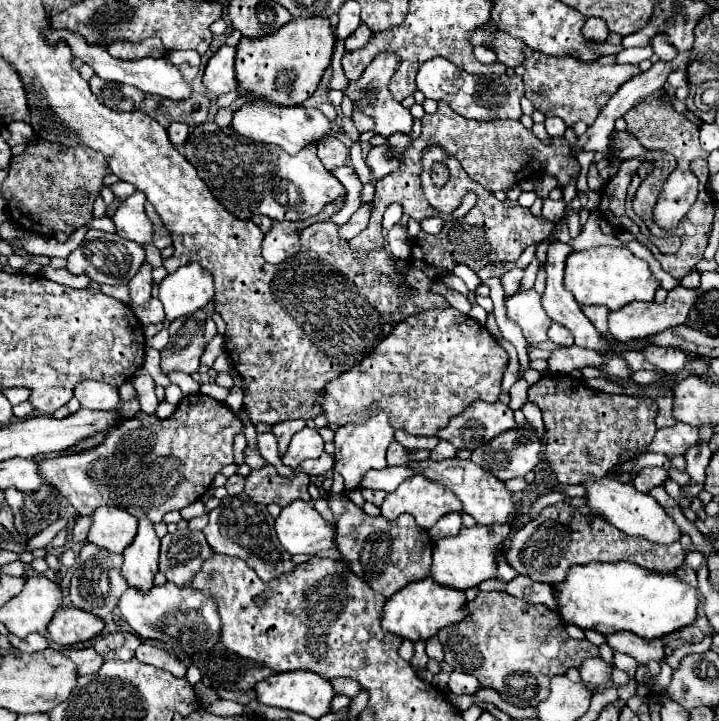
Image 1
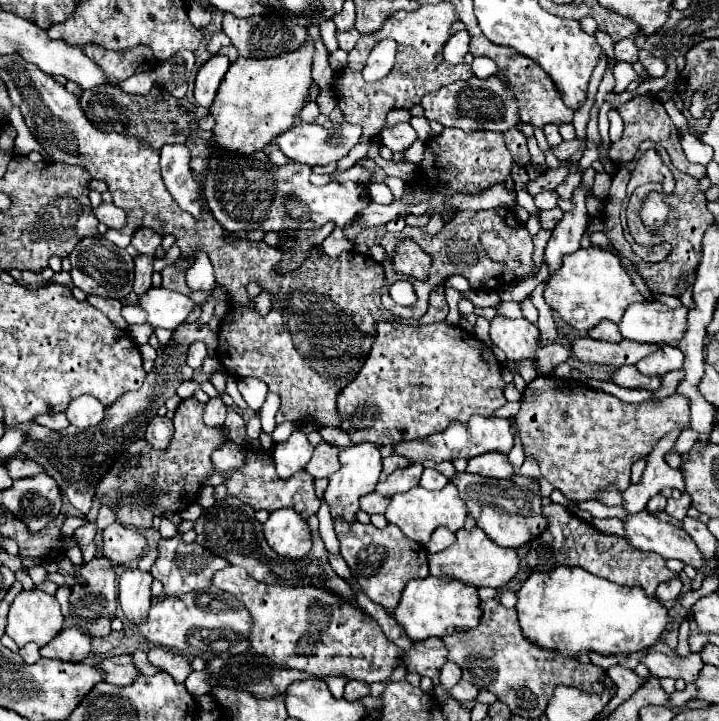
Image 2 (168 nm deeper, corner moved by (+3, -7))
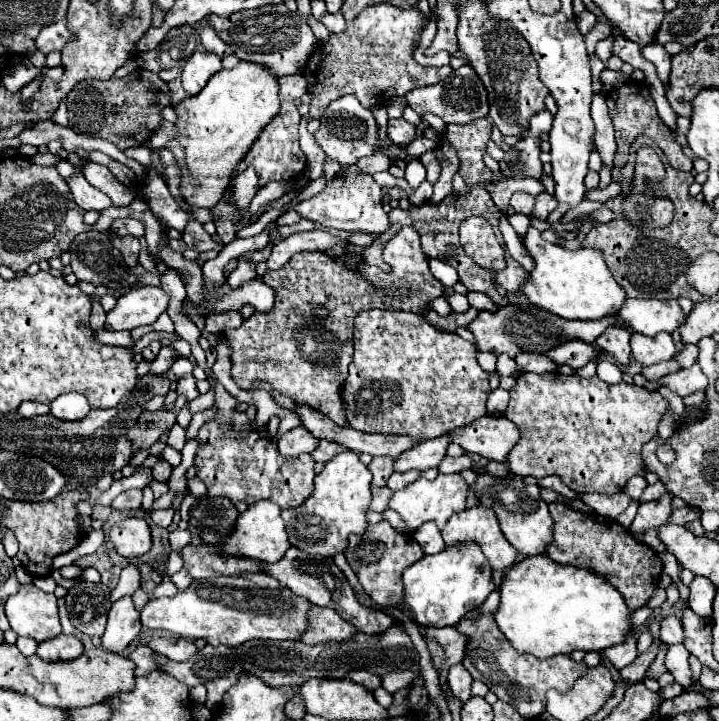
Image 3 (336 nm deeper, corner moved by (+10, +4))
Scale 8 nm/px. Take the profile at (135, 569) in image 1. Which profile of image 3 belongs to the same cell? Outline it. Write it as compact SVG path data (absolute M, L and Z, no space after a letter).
M123 596L111 606L107 628L105 634L101 636L101 644L111 652L121 654L139 634L139 630L141 630L139 612L135 610L131 596Z

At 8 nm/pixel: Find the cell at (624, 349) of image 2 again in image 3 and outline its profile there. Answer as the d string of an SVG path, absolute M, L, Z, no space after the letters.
M571 340L567 344L561 344L561 346L553 348L545 356L549 356L549 360L553 360L555 364L567 364L573 370L579 370L589 360L593 360L593 356L597 356L597 350L595 350L595 346L585 344L581 340Z

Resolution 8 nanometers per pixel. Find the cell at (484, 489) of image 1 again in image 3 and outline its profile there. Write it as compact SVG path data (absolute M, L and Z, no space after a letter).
M479 474L477 484L473 486L479 504L489 506L497 512L501 530L505 538L517 548L517 552L525 556L539 556L545 554L549 540L553 540L553 518L547 510L547 502L541 498L541 490L537 486L523 484L521 478L493 478L489 474Z

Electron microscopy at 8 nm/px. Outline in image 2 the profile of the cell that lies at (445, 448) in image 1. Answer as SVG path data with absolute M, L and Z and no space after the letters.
M424 469L420 485L424 489L442 489L448 483L448 477L436 469Z

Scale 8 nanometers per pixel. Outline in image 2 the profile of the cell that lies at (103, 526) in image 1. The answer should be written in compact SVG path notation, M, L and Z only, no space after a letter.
M112 523L102 531L102 555L116 565L136 561L146 549L146 539L130 527Z

